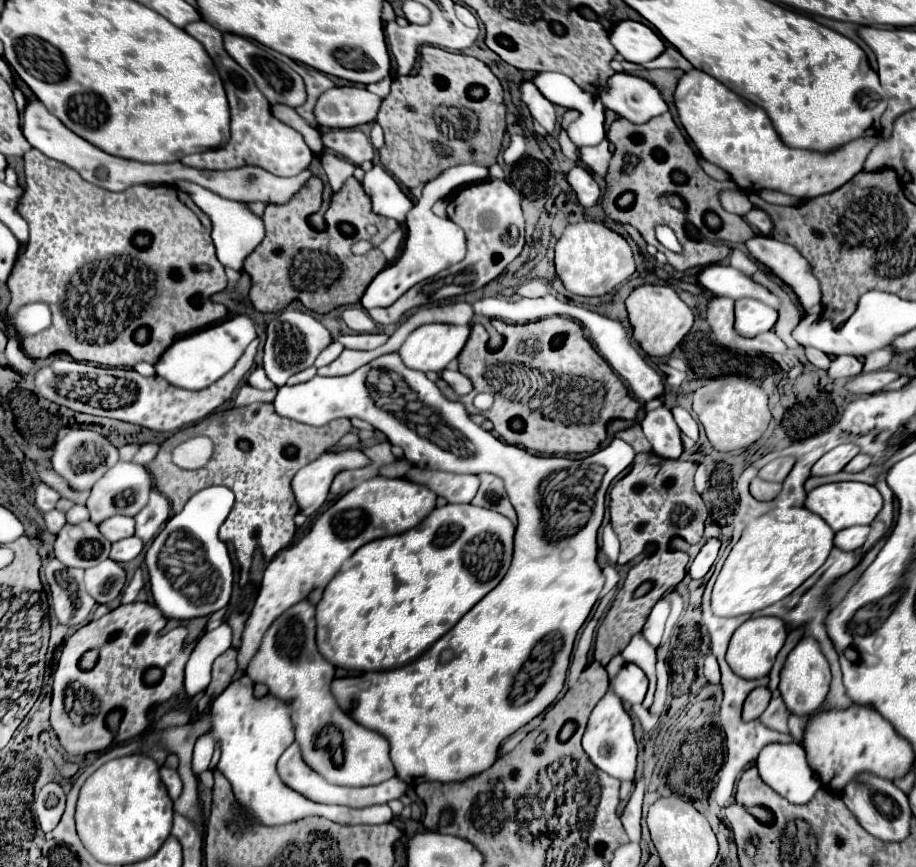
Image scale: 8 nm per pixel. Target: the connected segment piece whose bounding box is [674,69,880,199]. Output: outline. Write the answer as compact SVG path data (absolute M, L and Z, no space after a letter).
M698 69L682 75L674 93L674 105L678 109L680 123L684 125L700 155L724 169L742 191L752 193L774 189L800 199L832 193L862 171L870 149L874 149L874 145L880 141L878 135L860 137L828 153L792 149L784 145L764 109L754 103L748 105L726 85Z

